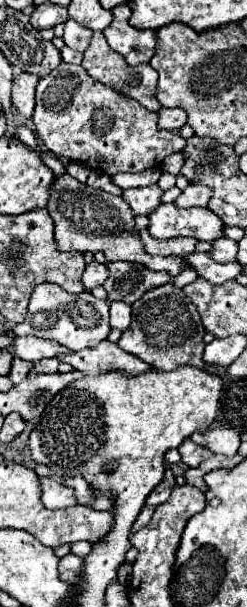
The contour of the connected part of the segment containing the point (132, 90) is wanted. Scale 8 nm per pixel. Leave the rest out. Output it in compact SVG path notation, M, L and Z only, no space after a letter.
M96 31L96 33L92 35L92 41L90 41L88 49L84 51L82 67L88 71L88 75L90 75L92 79L96 79L96 81L100 81L100 83L106 83L106 85L112 87L114 91L122 93L124 97L136 99L136 101L138 101L142 107L146 107L148 111L154 111L154 113L156 113L156 111L160 109L160 103L158 103L158 99L156 99L156 95L154 95L154 91L156 91L156 77L158 77L156 71L154 71L150 65L138 65L138 67L128 65L122 55L114 53L114 51L108 47L108 43L106 43L106 39L104 39L104 35L102 35L100 31Z

